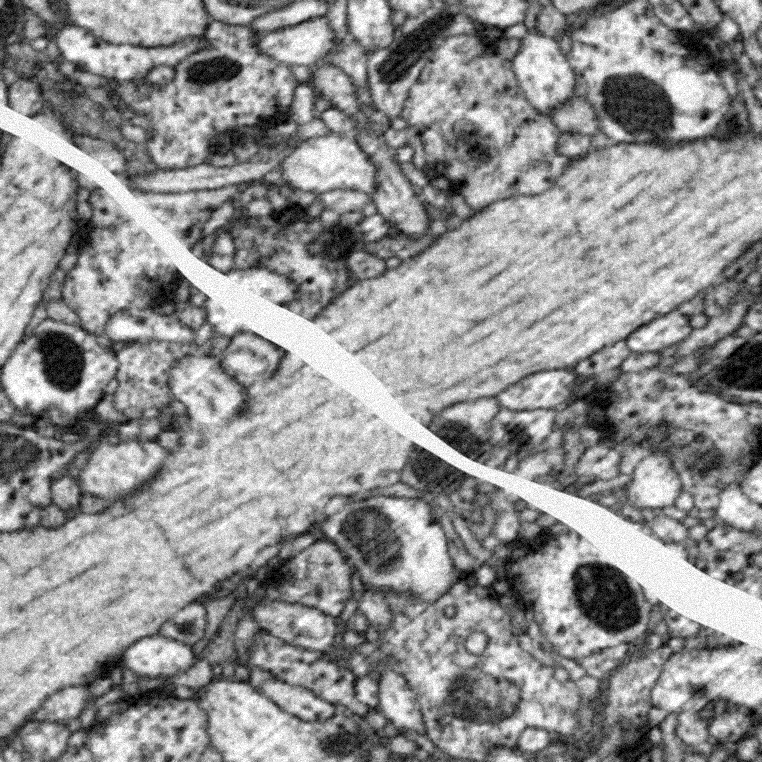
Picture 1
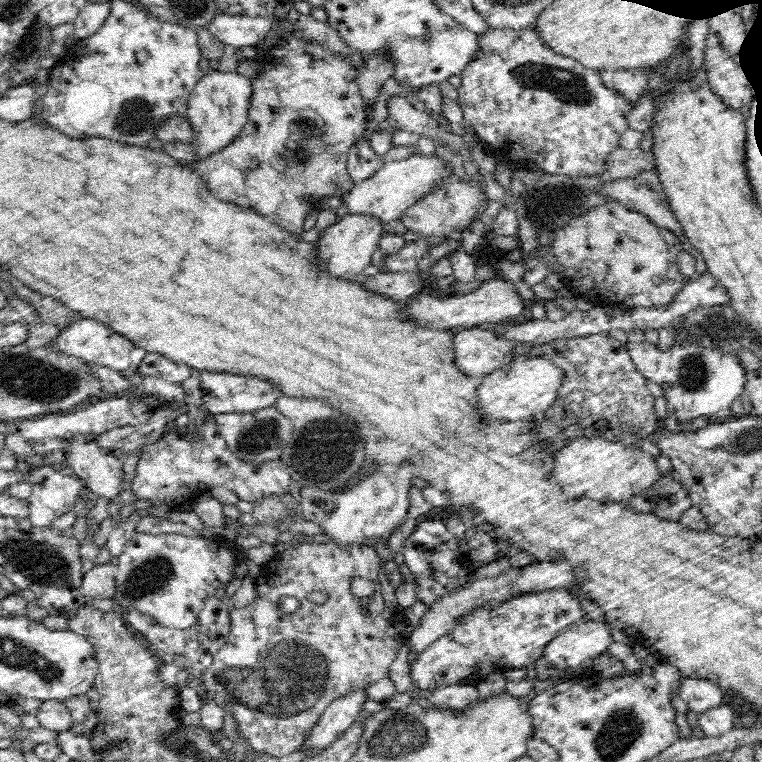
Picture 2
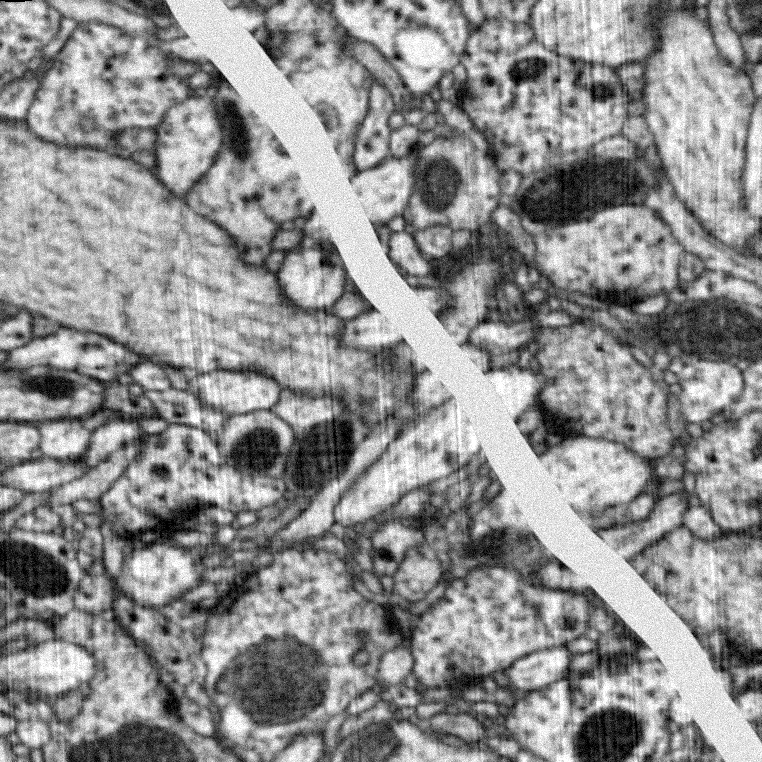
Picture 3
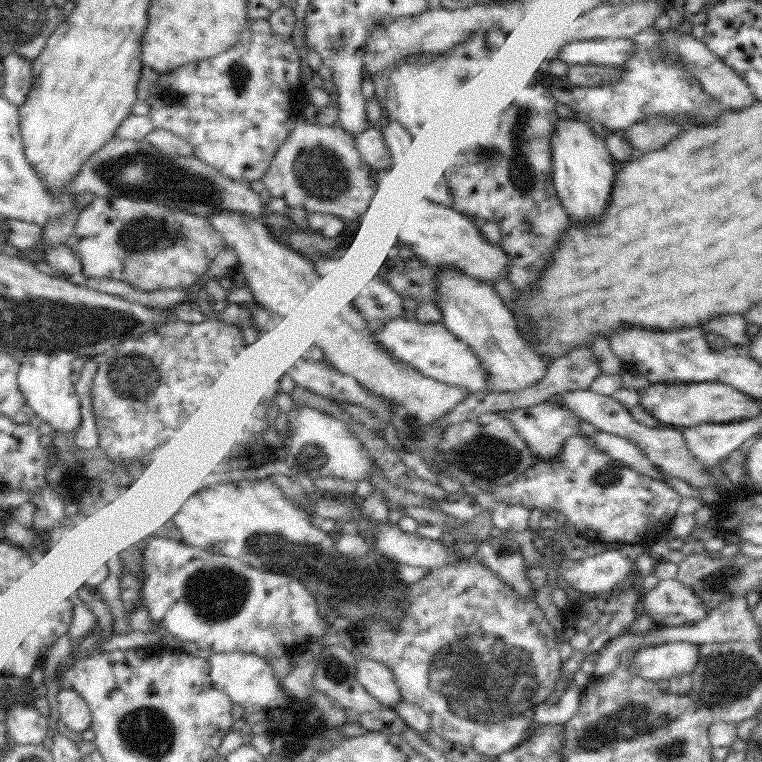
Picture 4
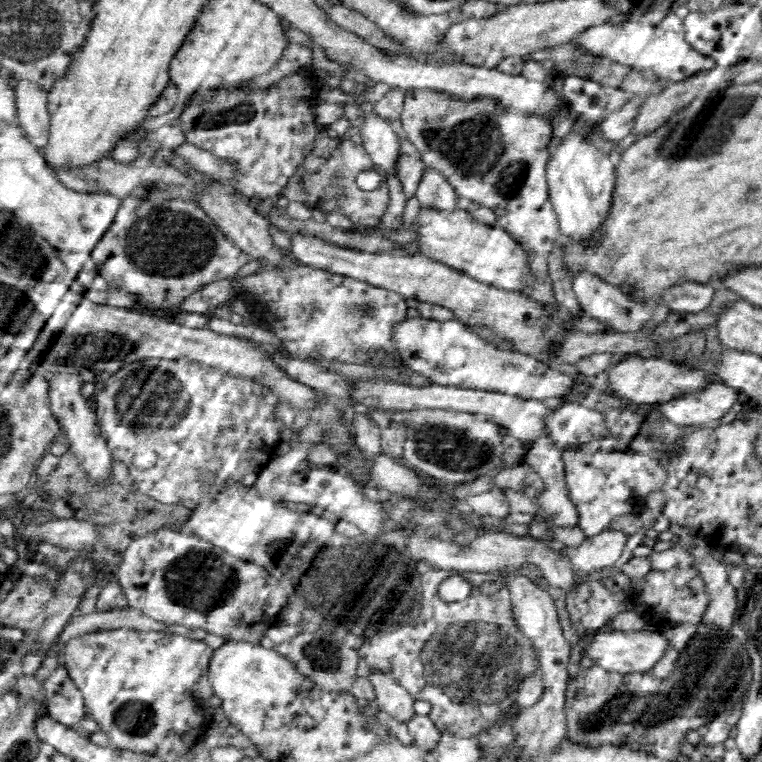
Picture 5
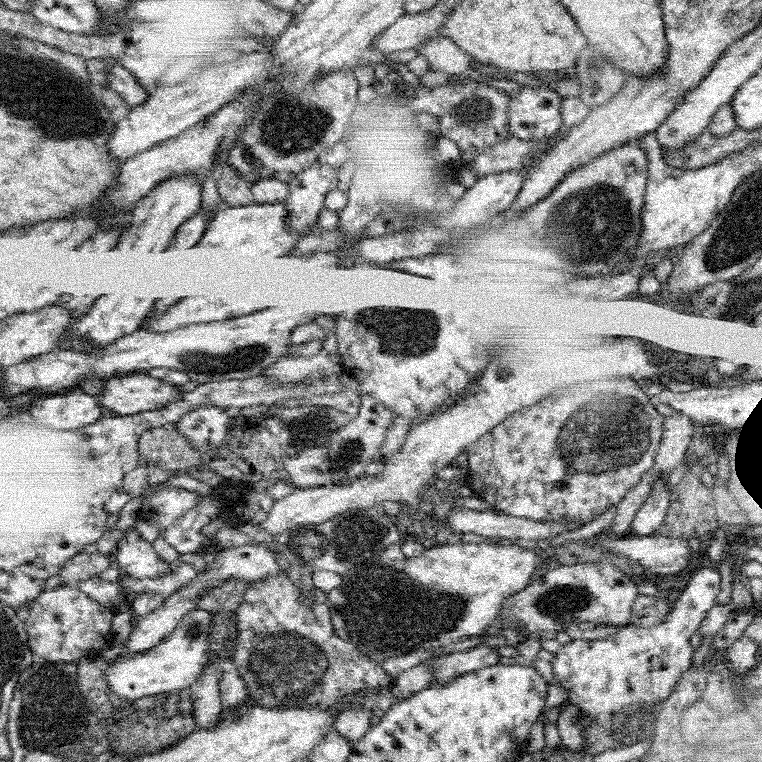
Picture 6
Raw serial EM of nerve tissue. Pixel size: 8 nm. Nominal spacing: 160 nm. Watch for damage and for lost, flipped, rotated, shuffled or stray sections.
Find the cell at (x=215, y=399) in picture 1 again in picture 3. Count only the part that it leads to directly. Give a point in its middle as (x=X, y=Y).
(x=462, y=425)

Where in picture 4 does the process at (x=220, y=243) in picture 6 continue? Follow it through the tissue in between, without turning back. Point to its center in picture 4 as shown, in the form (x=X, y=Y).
(x=440, y=237)

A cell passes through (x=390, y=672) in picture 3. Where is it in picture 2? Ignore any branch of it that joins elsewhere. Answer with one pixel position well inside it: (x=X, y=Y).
(x=449, y=612)

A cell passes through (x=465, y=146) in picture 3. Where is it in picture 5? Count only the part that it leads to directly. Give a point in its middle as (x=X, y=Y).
(x=326, y=181)

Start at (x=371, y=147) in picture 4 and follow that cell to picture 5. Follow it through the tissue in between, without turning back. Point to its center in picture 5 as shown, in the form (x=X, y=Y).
(x=406, y=169)

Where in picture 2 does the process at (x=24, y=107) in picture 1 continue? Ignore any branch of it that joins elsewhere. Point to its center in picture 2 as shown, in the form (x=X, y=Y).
(x=727, y=79)

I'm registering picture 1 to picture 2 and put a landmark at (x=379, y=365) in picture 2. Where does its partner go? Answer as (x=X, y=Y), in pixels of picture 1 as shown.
(x=388, y=356)

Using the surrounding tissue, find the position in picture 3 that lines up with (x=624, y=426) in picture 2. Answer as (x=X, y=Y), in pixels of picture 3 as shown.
(x=636, y=418)

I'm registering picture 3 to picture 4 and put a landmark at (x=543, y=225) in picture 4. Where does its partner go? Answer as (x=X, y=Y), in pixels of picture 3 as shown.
(x=214, y=225)

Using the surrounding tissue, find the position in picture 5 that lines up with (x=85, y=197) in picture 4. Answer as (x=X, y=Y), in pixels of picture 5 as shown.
(x=100, y=211)

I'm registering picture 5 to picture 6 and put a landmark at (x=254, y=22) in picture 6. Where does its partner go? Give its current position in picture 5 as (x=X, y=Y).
(x=509, y=44)

